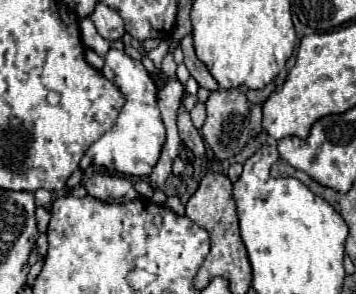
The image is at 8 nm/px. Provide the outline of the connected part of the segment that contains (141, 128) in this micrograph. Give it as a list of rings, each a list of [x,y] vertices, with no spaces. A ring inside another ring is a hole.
[[[111,49],[105,55],[105,65],[101,73],[103,75],[113,73],[113,83],[121,89],[125,97],[125,105],[115,125],[87,149],[87,155],[97,167],[113,169],[127,177],[147,177],[153,171],[161,155],[161,147],[165,143],[165,125],[161,121],[159,107],[157,107],[155,83],[147,73],[147,69],[141,65],[141,61],[131,59],[125,51],[119,51],[119,49]]]

